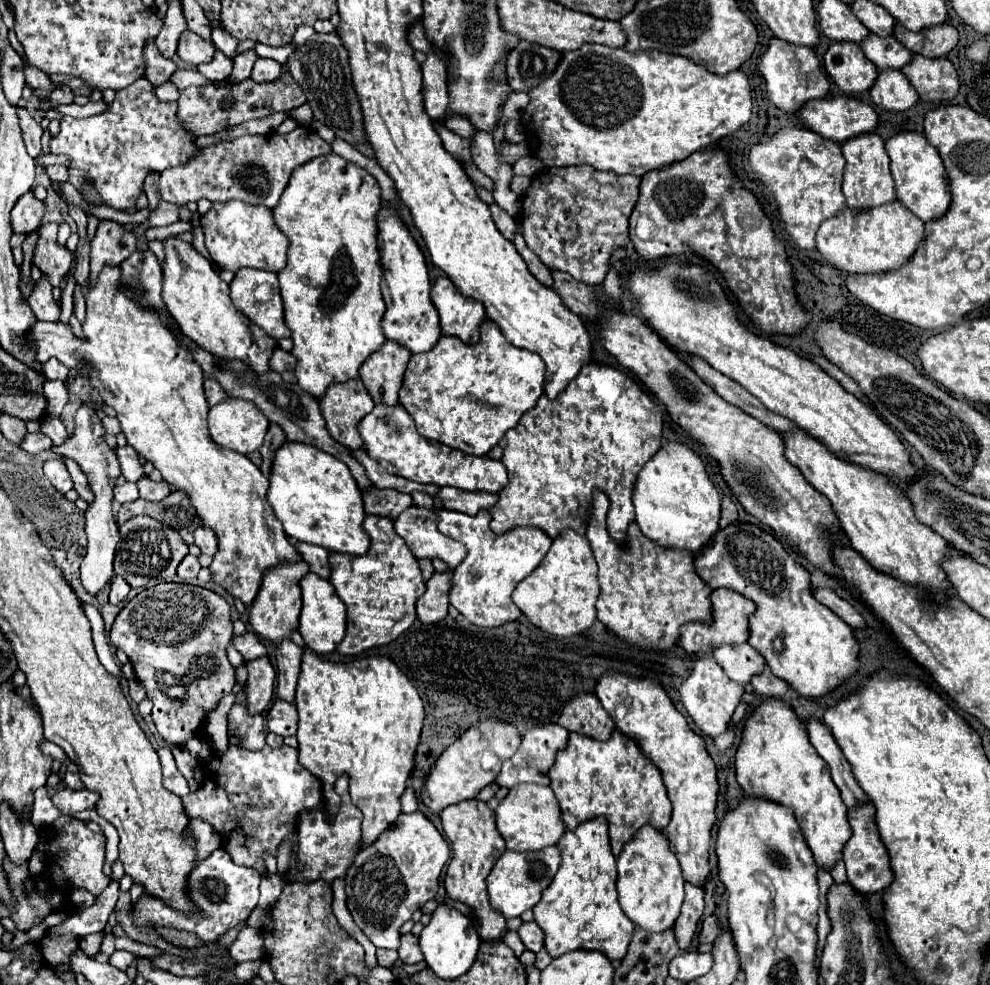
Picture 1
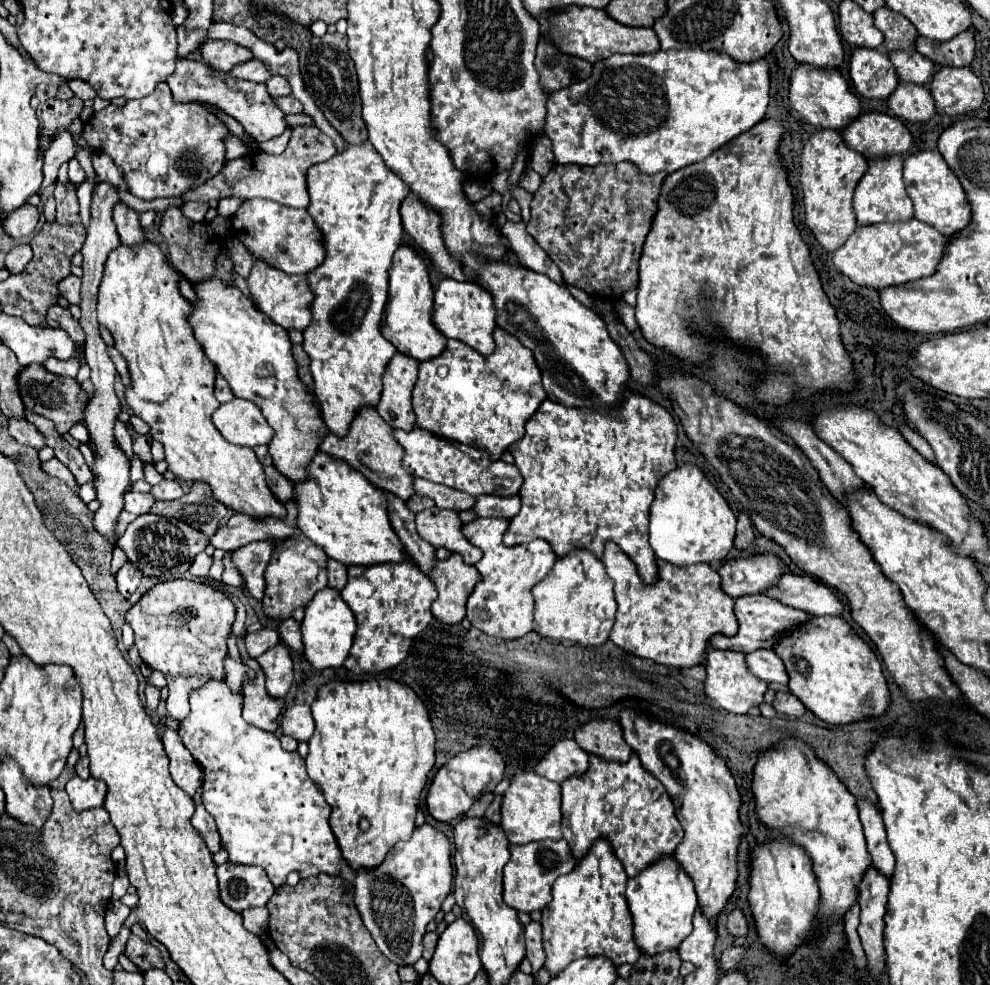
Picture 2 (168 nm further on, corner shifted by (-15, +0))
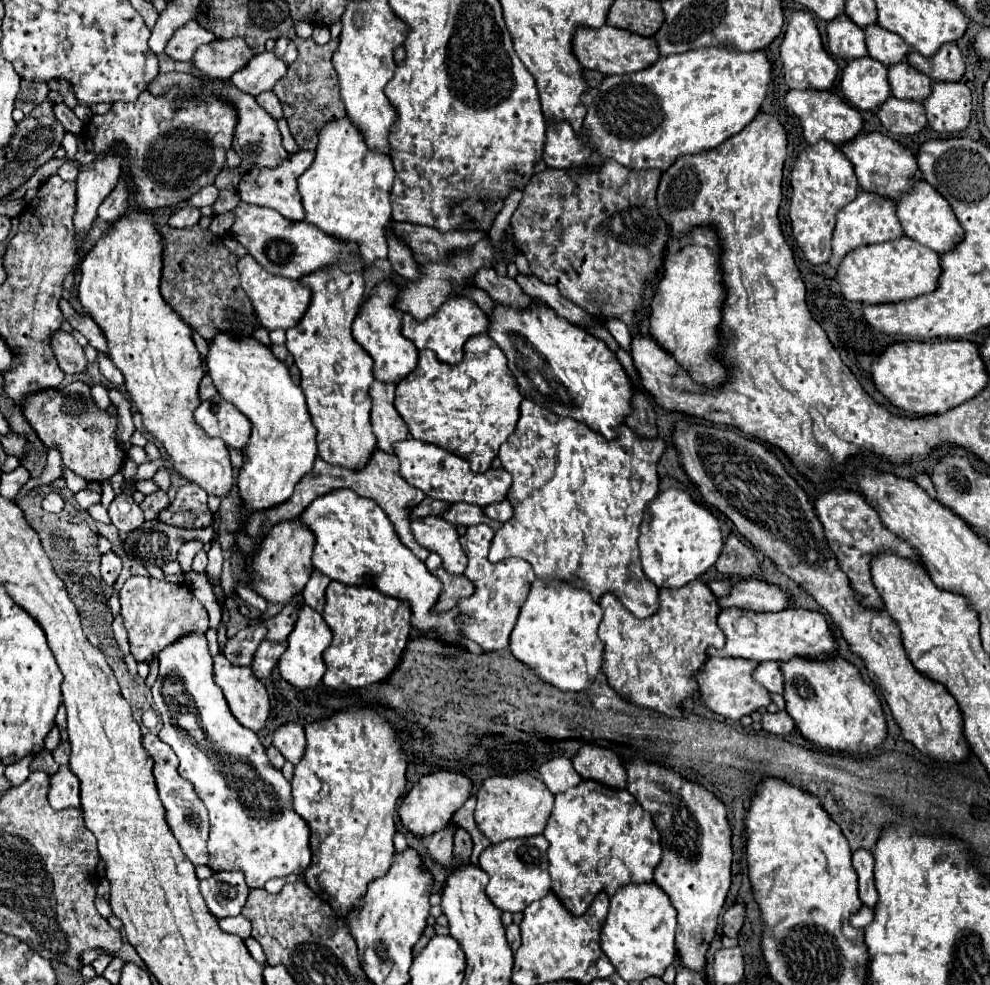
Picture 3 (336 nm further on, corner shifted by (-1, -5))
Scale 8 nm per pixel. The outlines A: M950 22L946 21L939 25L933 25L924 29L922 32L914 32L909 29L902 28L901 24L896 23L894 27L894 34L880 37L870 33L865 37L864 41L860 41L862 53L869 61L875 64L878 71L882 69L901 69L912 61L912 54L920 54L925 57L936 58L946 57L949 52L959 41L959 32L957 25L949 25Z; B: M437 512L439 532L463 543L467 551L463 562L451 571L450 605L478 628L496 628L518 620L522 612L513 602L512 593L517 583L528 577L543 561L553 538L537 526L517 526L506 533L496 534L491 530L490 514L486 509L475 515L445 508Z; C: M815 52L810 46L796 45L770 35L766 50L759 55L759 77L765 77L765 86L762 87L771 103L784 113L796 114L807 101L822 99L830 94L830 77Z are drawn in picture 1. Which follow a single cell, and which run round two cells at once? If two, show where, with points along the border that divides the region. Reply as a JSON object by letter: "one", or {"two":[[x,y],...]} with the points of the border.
{"A":{"two":[[894,33],[894,36],[912,53]]},"B":"one","C":"one"}

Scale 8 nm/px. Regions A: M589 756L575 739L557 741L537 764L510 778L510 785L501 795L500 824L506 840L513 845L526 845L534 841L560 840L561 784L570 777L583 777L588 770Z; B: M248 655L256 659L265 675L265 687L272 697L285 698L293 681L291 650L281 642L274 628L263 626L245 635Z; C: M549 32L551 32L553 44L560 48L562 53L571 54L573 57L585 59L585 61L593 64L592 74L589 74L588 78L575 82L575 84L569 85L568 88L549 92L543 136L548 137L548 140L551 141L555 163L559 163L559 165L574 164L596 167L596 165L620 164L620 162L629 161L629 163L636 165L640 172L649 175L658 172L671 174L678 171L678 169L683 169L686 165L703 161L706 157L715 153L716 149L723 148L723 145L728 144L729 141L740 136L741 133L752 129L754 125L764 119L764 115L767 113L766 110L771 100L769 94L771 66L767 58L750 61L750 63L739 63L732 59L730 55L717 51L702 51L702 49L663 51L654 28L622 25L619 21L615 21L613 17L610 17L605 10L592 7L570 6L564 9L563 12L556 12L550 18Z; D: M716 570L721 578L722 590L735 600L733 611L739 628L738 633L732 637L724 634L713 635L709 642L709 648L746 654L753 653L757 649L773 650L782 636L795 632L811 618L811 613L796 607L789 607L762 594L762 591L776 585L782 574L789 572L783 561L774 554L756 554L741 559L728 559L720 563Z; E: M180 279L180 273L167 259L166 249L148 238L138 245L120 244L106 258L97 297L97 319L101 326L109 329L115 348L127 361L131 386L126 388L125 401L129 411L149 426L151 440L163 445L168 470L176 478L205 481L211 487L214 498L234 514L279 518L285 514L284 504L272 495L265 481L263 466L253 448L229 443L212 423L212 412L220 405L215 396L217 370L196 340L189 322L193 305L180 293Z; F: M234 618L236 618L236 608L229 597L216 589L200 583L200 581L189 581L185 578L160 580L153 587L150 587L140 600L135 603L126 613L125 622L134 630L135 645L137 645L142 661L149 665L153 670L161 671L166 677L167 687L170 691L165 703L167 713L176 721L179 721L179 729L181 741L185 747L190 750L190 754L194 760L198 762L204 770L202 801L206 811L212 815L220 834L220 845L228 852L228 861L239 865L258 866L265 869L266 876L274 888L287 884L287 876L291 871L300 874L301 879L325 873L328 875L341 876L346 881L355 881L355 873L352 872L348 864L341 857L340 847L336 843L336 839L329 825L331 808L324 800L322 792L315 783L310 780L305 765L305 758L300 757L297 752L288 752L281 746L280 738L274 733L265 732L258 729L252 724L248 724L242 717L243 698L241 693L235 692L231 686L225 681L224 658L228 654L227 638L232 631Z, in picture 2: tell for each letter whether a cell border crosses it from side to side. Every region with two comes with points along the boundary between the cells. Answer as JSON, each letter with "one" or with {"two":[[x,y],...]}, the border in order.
{"A":{"two":[[530,770],[545,777],[560,784]]},"B":{"two":[[280,642],[274,644],[255,658]]},"C":{"two":[[660,50],[643,52],[641,54],[616,52],[607,58],[592,63]]},"D":{"two":[[761,593],[745,594],[734,599]]},"E":"one","F":{"two":[[224,680],[209,679],[194,688],[187,698],[189,713],[179,721]]}}

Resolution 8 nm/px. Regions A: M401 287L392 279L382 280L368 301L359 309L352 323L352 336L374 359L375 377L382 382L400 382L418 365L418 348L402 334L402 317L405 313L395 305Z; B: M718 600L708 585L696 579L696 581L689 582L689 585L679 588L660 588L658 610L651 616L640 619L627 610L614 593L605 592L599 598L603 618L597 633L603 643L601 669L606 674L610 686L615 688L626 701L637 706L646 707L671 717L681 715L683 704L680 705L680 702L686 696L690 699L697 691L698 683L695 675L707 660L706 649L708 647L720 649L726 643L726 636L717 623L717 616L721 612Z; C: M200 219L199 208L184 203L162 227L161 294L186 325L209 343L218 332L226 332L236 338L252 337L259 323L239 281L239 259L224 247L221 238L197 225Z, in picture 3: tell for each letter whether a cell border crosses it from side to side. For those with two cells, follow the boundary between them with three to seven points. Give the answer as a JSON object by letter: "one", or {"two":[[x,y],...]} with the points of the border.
{"A":"one","B":"one","C":{"two":[[196,225],[182,228],[166,226]]}}

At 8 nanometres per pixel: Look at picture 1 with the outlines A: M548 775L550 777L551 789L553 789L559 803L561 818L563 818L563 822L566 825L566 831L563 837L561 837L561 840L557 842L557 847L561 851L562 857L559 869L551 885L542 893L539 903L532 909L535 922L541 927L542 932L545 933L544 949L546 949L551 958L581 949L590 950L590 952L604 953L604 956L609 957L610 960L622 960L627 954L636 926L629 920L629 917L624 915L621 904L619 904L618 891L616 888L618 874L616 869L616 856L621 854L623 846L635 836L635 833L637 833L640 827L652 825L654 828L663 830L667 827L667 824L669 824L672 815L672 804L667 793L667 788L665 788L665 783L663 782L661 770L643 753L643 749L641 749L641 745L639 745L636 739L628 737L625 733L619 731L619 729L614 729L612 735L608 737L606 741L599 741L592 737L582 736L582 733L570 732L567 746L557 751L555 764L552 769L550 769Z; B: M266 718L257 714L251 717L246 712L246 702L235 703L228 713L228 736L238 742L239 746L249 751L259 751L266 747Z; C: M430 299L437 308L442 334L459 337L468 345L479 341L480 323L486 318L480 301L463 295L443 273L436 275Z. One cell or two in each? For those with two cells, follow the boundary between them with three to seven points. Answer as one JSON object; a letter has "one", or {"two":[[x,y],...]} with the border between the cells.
{"A":{"two":[[566,829],[572,828],[588,818],[602,815],[607,821],[611,850],[616,855]]},"B":"one","C":"one"}

